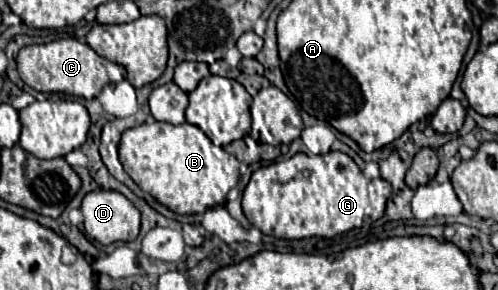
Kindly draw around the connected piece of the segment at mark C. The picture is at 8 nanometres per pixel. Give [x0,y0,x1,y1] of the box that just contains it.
[17,38,109,100]

